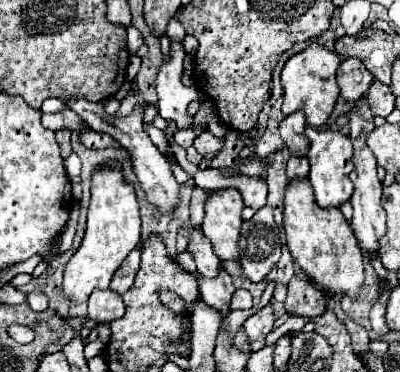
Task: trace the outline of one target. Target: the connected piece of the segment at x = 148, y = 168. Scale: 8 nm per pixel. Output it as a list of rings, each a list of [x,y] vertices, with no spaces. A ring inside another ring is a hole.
[[[68,98],[64,100],[64,104],[74,110],[92,130],[96,132],[104,132],[110,134],[114,140],[118,140],[126,150],[130,150],[132,154],[132,162],[134,162],[134,170],[138,174],[140,186],[144,188],[148,200],[158,206],[158,210],[162,212],[172,212],[176,206],[176,198],[180,192],[180,184],[176,182],[172,168],[170,168],[170,160],[166,156],[160,154],[160,150],[154,146],[154,142],[148,138],[148,134],[144,132],[142,126],[142,118],[144,118],[144,106],[136,106],[128,116],[116,116],[116,114],[106,114],[104,106],[100,102],[88,102],[86,98]]]

